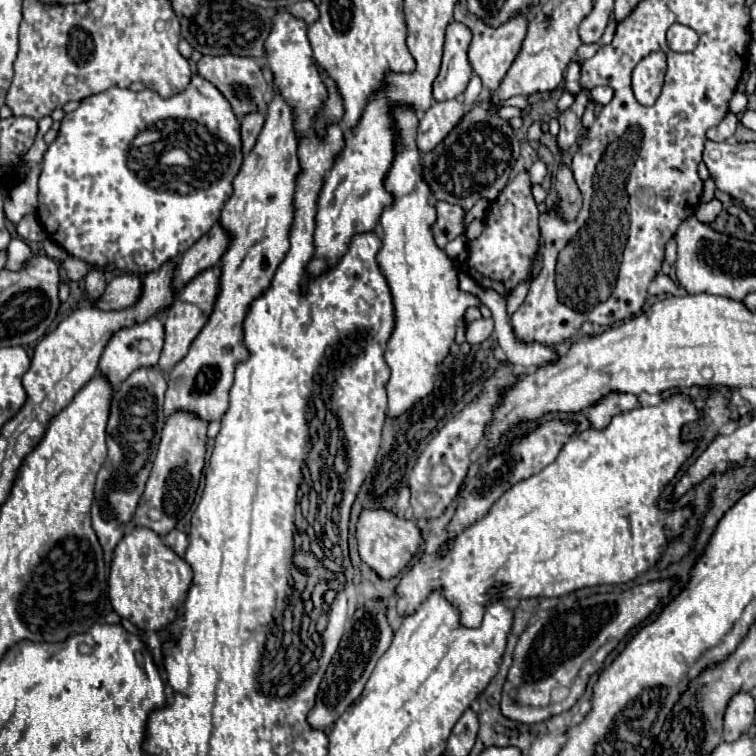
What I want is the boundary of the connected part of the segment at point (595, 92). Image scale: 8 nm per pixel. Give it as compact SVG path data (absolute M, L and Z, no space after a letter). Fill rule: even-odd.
M596 86L590 90L590 98L596 102L596 104L608 104L612 98L614 98L614 90L610 86Z

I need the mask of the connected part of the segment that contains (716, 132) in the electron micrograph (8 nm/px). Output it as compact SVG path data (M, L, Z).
M728 114L718 126L714 128L708 128L708 138L714 140L714 142L724 142L724 140L730 140L734 130L736 130L736 124L738 124L738 118L734 114Z

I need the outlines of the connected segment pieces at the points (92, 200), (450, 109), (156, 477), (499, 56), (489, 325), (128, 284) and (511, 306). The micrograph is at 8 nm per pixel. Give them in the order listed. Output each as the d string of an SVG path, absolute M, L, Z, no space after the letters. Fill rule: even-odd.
M192 76L190 84L186 86L184 92L174 94L170 98L162 98L158 92L154 90L142 90L142 92L134 92L134 90L122 90L122 88L108 88L106 92L100 92L96 96L84 98L78 106L78 110L70 112L64 116L58 138L48 146L46 154L44 154L44 168L40 174L40 192L38 192L38 218L44 226L44 230L48 232L48 224L50 224L50 238L54 242L58 242L62 248L66 248L66 252L78 260L88 260L90 264L114 264L118 270L122 272L134 272L134 274L148 274L150 270L160 268L164 262L182 256L204 232L208 232L208 228L220 218L220 210L224 206L224 202L228 200L228 196L232 194L232 180L238 174L240 166L242 166L242 136L240 136L240 122L232 112L232 106L228 104L228 100L220 94L220 90L208 82L202 76ZM172 148L182 148L186 150L196 162L198 168L190 170L190 168L180 168L180 166L162 166L160 164L160 156L166 154Z
M444 100L434 102L420 118L416 146L420 152L432 150L464 116L466 108L458 100Z
M178 410L166 420L166 426L162 430L162 440L158 446L158 454L156 454L156 460L152 466L152 474L148 478L144 496L134 514L136 526L152 528L156 534L164 536L170 530L174 530L176 522L190 510L190 506L196 498L200 478L202 478L202 470L204 470L206 442L208 442L206 430L208 430L208 422L186 410ZM150 508L162 510L162 518L158 522L152 522L146 516Z
M516 14L500 26L488 26L482 20L478 20L478 24L474 26L474 30L472 30L474 36L472 36L472 44L468 50L468 60L474 68L474 72L482 78L482 84L486 90L496 90L498 84L502 82L512 60L520 52L520 44L526 36L526 28L528 28L528 18L524 14Z
M480 318L480 320L474 320L468 330L466 330L466 340L470 344L480 344L484 342L486 338L490 338L494 332L494 320L492 318Z
M120 274L116 276L104 290L104 294L94 302L100 310L120 310L126 306L132 306L140 296L140 278L132 274Z
M529 283L519 284L506 296L507 314L512 315L523 304L528 293Z

